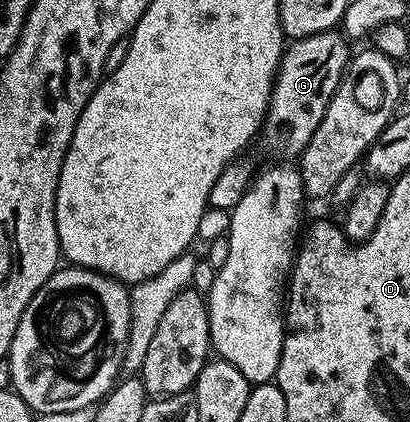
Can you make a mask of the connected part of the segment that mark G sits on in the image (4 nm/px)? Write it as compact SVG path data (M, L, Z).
M337 31L298 37L286 48L285 54L281 57L281 66L277 68L277 78L273 81L273 94L269 97L269 110L265 113L263 126L265 145L271 152L296 158L304 151L340 85L341 77L351 58L349 48L351 48L350 42Z

